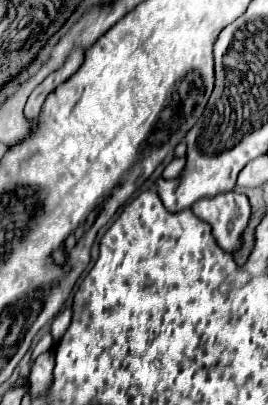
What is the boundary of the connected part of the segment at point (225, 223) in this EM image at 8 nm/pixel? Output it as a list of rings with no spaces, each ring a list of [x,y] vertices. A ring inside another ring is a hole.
[[[231,190],[213,198],[203,198],[195,202],[191,210],[201,220],[211,224],[213,236],[223,250],[233,252],[235,248],[239,248],[241,232],[245,230],[251,214],[249,200],[245,194]]]

